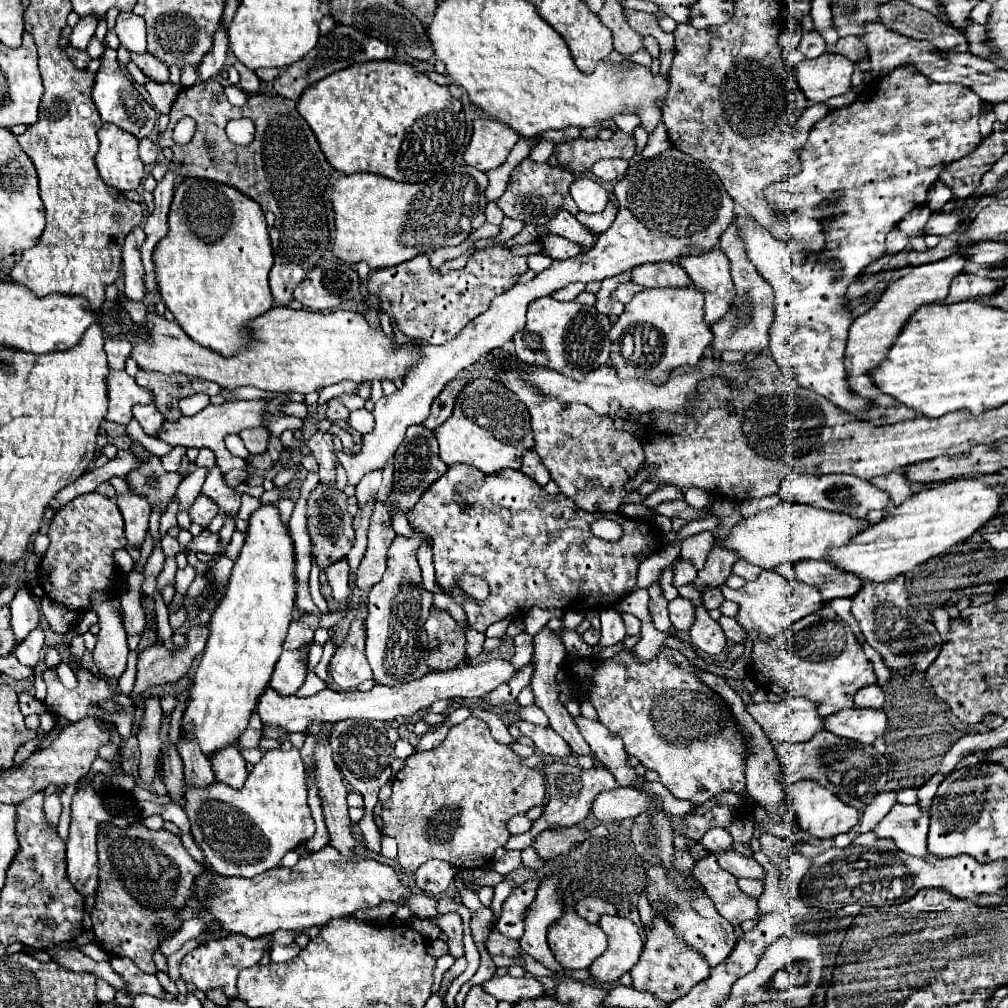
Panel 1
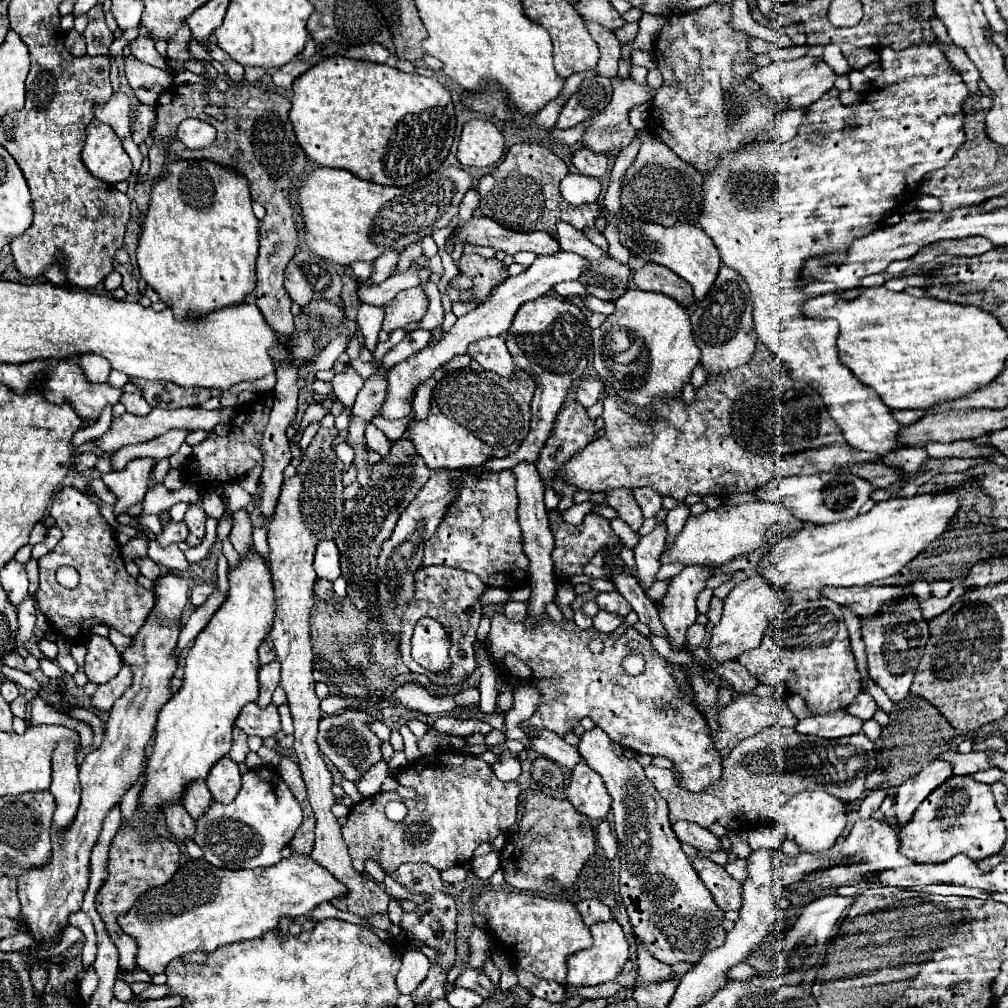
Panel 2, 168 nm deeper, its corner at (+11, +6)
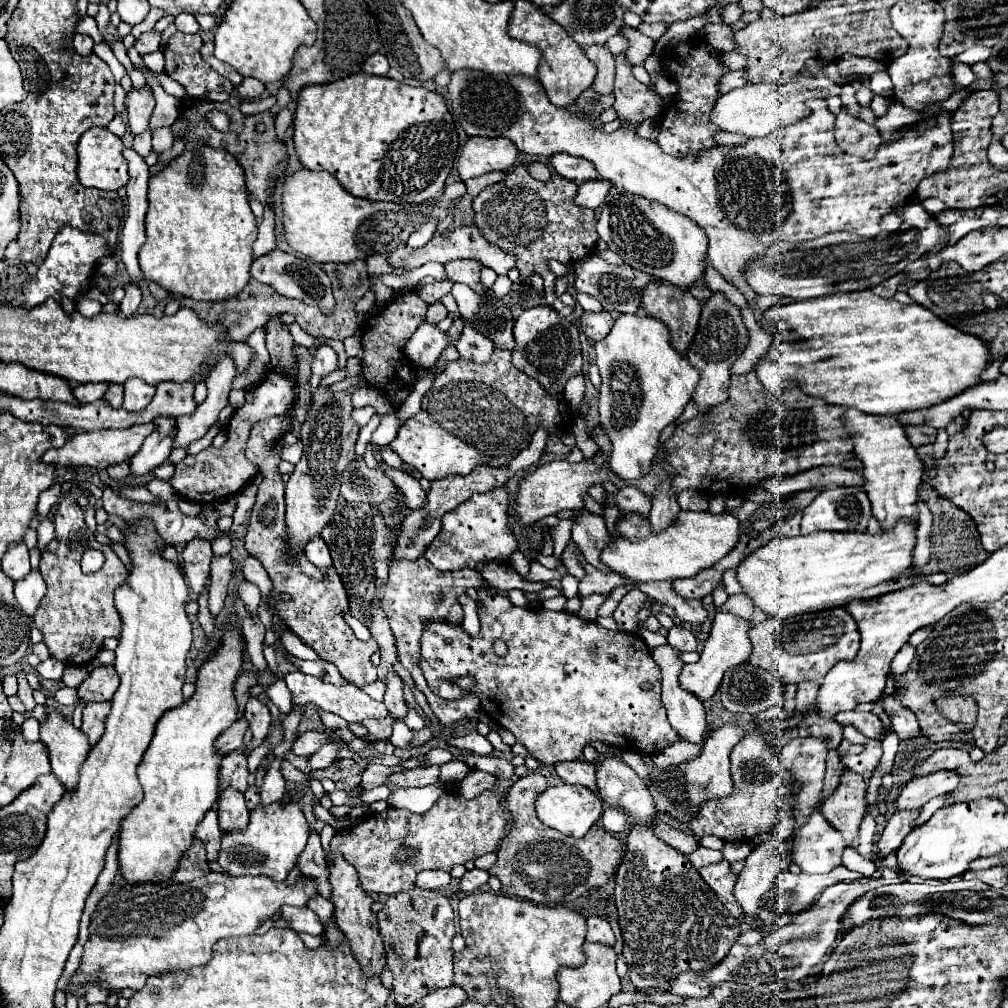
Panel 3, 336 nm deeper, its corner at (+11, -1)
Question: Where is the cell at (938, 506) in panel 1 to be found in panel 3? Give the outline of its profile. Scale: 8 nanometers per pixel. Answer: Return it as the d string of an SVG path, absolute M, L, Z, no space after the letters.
M898 520L890 530L870 532L812 532L808 536L776 536L750 554L738 568L738 582L754 606L778 620L808 610L842 606L860 592L896 580L912 564L916 524Z

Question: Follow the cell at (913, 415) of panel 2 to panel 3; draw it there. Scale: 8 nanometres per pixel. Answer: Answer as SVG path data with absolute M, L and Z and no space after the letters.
M906 426L904 430L914 448L934 444L934 440L936 440L936 430L930 426Z

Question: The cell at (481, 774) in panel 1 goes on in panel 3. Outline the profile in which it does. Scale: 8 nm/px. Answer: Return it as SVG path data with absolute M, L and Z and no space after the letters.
M448 788L426 814L412 814L392 806L380 814L370 812L354 826L338 830L330 848L340 852L358 870L366 892L396 894L414 886L414 878L422 870L450 872L456 864L466 864L486 852L494 852L506 836L506 826L508 816L496 792L484 790L476 798L464 798L458 788Z

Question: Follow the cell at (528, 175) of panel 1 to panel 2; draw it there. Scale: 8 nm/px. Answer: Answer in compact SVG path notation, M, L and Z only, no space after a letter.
M512 145L500 165L484 175L478 183L478 193L480 193L480 205L478 209L494 219L496 223L512 229L512 231L546 231L554 239L556 235L556 223L566 221L578 231L584 231L586 227L594 227L594 221L600 215L598 203L590 205L570 205L566 199L560 195L560 181L562 177L568 175L566 163L556 157L550 149L542 145Z

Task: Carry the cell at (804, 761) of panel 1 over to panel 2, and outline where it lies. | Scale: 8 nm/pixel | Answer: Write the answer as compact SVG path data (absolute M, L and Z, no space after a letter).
M770 725L740 741L730 757L722 761L722 777L698 793L682 787L678 775L670 769L648 765L644 771L658 793L668 801L670 823L686 819L700 827L720 823L732 831L748 831L758 825L780 821L782 807L800 791L826 789L830 795L850 803L864 797L864 779L872 771L872 759L876 763L876 753L866 741L870 739L864 733L822 741L816 737L802 737L794 729Z

